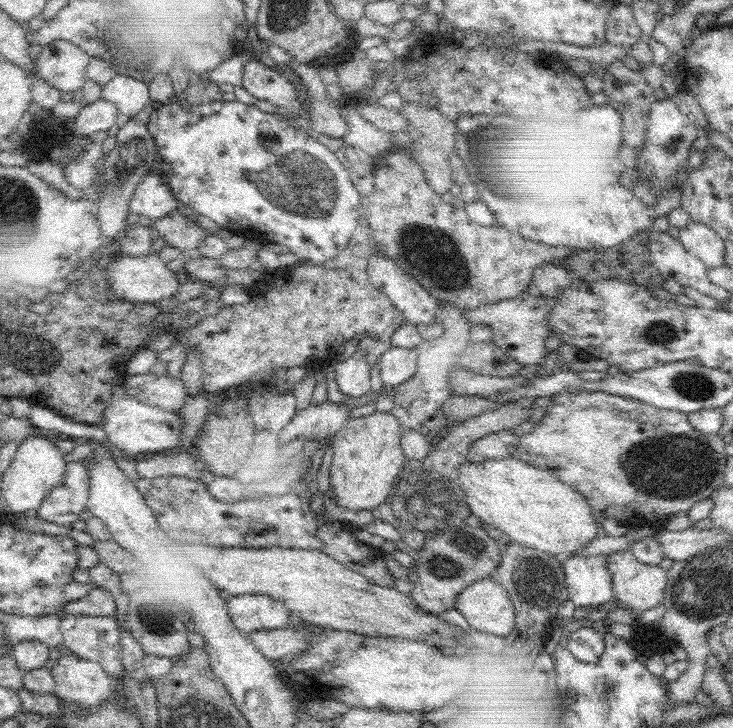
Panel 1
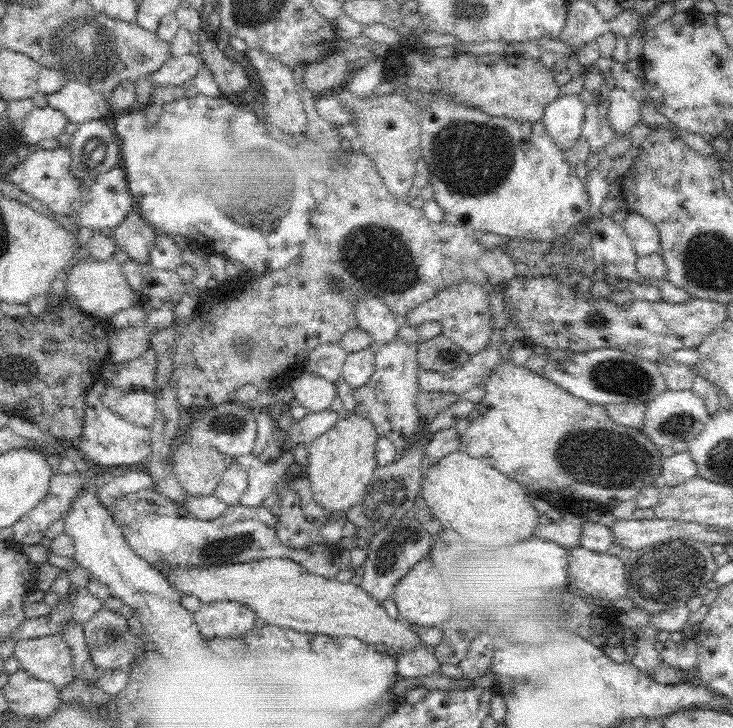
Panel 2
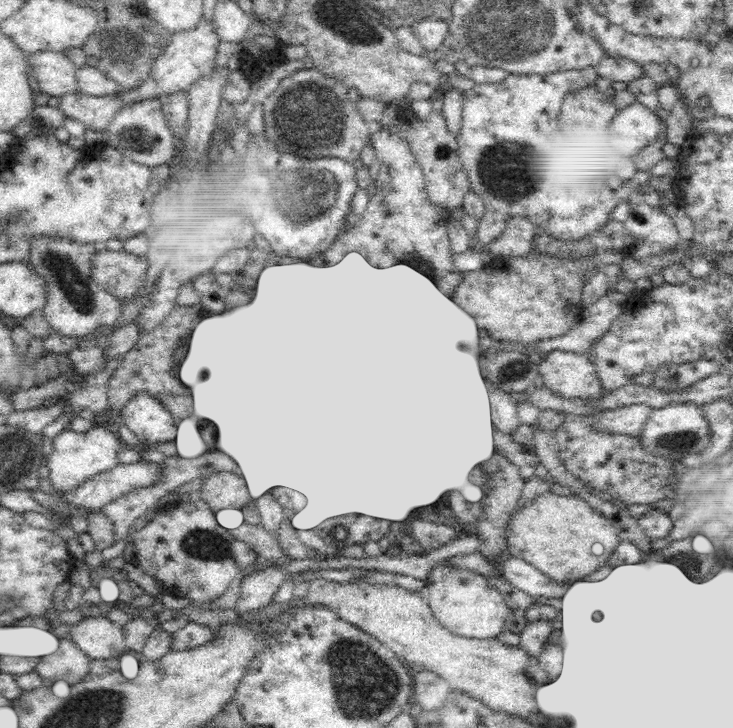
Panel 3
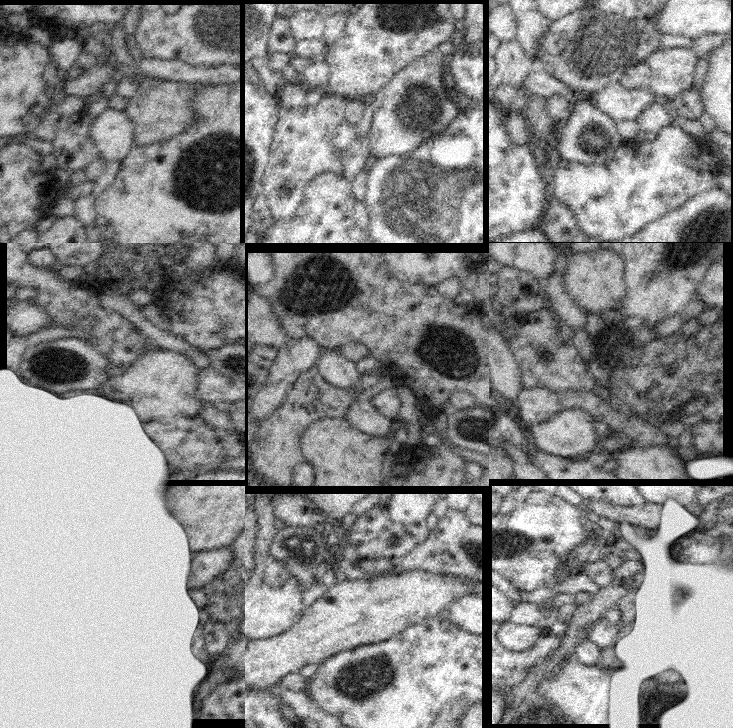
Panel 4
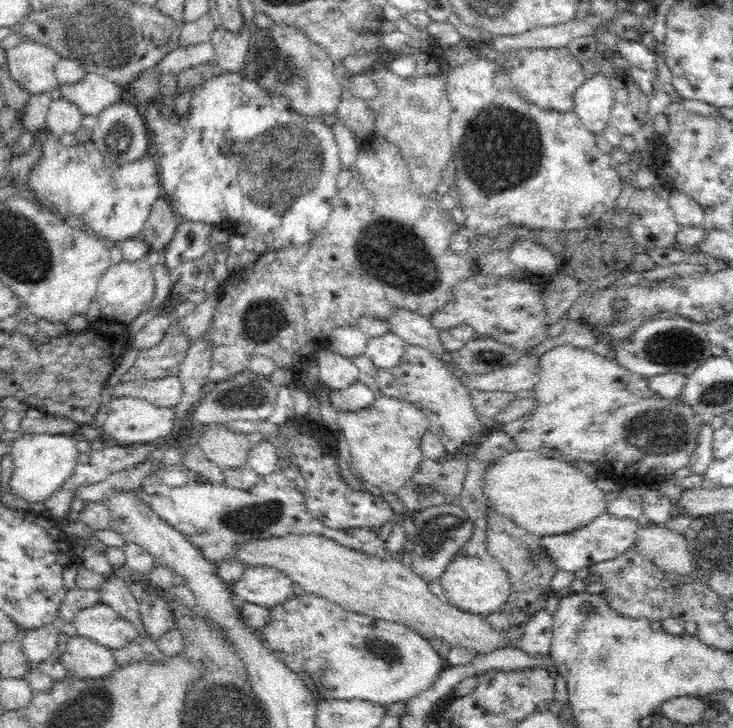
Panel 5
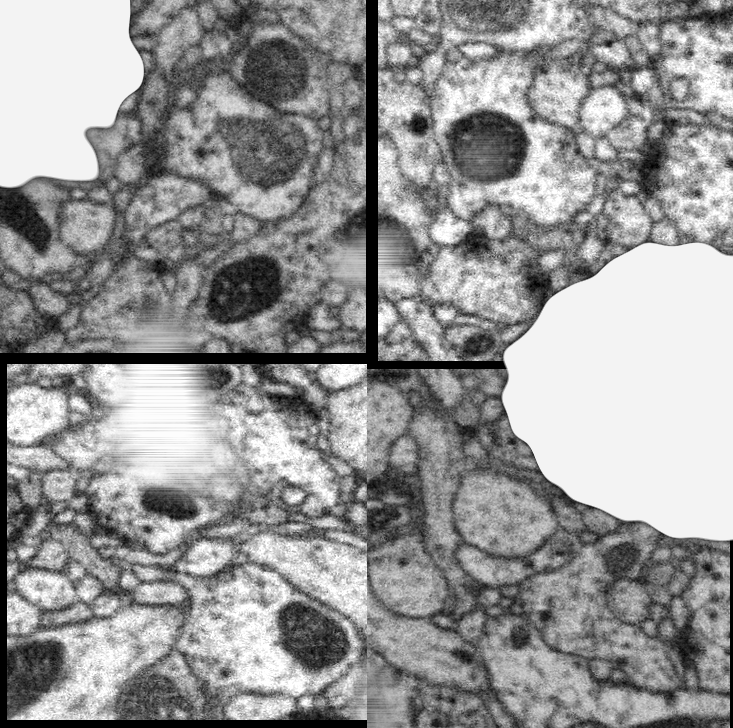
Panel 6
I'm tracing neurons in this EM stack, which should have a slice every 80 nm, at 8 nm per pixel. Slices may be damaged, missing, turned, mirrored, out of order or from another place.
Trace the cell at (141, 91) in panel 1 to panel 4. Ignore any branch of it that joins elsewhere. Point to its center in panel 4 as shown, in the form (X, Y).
(614, 101)

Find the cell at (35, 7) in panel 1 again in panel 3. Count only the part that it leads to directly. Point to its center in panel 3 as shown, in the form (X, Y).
(49, 23)

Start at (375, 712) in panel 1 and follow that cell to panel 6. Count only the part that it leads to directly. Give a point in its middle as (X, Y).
(249, 710)

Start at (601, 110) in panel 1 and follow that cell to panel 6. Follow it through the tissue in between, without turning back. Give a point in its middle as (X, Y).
(604, 109)

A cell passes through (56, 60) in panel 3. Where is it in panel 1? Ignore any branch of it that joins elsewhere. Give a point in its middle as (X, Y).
(62, 65)

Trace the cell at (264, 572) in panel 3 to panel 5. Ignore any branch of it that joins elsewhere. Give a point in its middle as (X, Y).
(265, 587)

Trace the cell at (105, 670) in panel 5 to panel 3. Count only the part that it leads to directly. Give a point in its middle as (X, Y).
(63, 664)

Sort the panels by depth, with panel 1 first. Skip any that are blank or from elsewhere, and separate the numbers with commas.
1, 2, 5, 4, 6, 3

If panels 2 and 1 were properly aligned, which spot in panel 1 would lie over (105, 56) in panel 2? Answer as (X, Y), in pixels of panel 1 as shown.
(147, 54)

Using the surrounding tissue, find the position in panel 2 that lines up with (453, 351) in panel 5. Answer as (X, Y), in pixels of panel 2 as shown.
(418, 351)

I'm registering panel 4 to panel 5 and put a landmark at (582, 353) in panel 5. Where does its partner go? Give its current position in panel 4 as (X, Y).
(150, 364)

